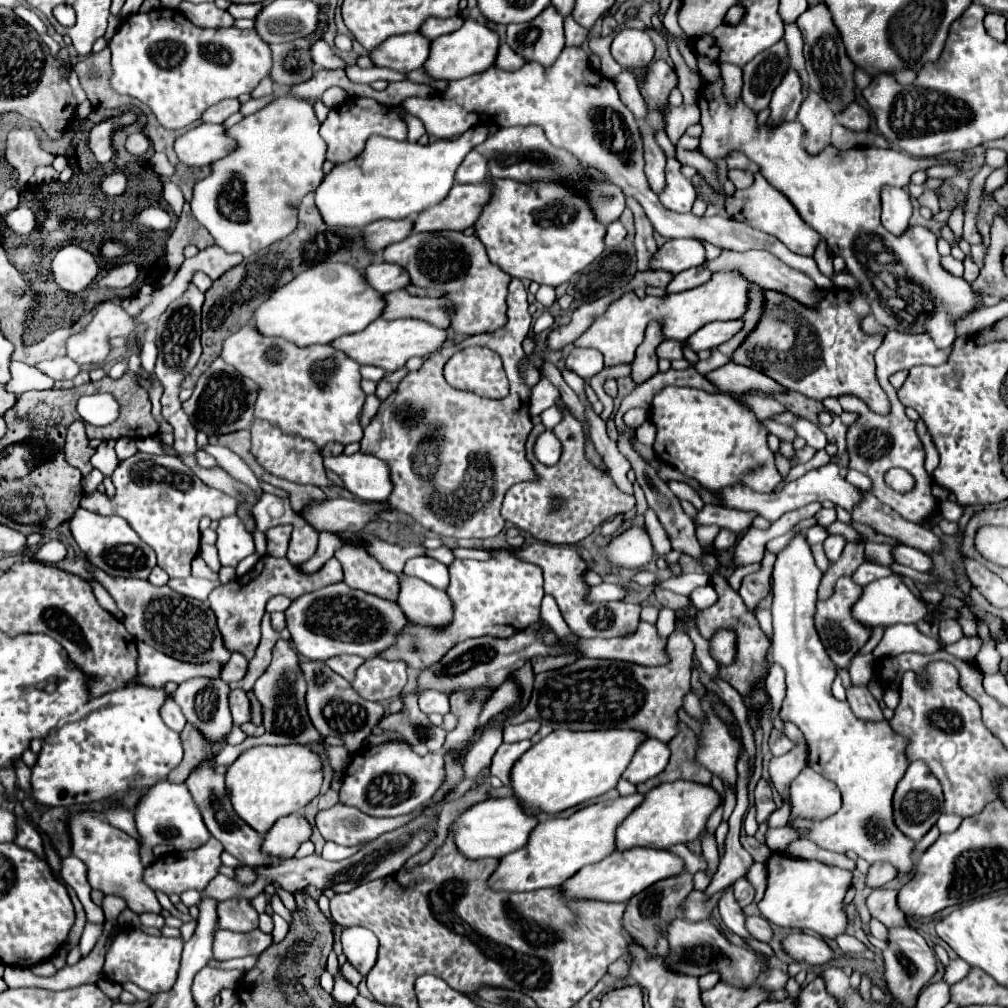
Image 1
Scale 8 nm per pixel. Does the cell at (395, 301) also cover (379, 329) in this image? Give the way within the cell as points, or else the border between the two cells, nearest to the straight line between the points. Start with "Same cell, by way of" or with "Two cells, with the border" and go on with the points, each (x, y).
Two cells, with the border (382, 317), (391, 321), (400, 318), (417, 318), (430, 322), (430, 324), (438, 328), (449, 329)

